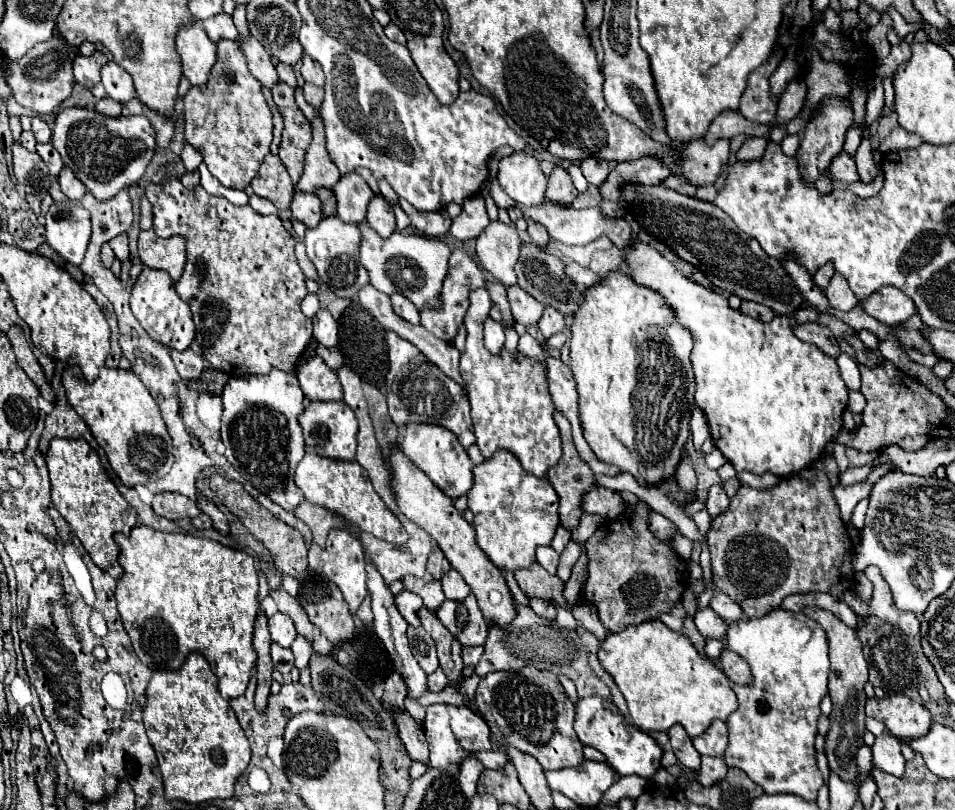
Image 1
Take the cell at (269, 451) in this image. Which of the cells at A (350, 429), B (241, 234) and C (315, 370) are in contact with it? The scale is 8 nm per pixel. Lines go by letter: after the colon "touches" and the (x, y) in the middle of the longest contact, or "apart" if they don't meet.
A: touches (301, 427)
B: touches (263, 374)
C: touches (299, 386)

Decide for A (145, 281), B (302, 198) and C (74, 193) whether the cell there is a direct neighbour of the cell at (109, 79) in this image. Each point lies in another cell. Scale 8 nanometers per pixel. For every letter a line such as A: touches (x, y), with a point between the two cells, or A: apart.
A: apart
B: apart
C: apart

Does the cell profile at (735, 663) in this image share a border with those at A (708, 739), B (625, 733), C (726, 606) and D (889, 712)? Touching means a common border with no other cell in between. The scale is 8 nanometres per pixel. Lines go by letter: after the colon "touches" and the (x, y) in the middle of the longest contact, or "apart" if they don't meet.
A: apart
B: apart
C: apart
D: apart

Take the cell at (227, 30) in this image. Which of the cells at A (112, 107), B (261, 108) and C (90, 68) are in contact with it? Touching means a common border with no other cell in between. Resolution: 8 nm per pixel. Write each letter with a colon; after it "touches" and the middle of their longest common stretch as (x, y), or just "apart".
A: apart
B: touches (227, 38)
C: apart

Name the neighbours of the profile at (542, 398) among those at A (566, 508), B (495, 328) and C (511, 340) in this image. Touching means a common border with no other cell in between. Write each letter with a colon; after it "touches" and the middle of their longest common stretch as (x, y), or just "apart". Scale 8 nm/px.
A: touches (561, 443)
B: touches (484, 341)
C: touches (509, 352)

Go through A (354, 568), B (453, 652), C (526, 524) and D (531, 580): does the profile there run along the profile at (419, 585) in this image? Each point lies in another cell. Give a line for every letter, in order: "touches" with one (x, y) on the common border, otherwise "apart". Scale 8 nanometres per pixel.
A: apart
B: touches (429, 609)
C: apart
D: apart

